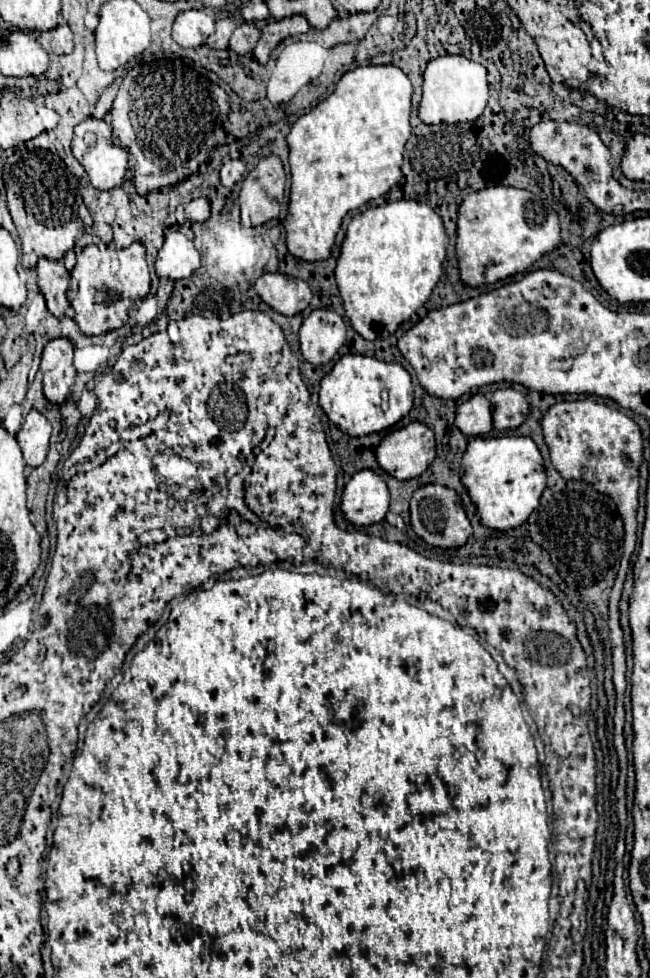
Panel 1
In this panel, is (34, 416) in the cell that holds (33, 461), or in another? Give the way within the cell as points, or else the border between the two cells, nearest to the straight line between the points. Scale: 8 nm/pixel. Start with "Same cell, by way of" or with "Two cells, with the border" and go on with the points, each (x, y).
Same cell, by way of (36, 439)

